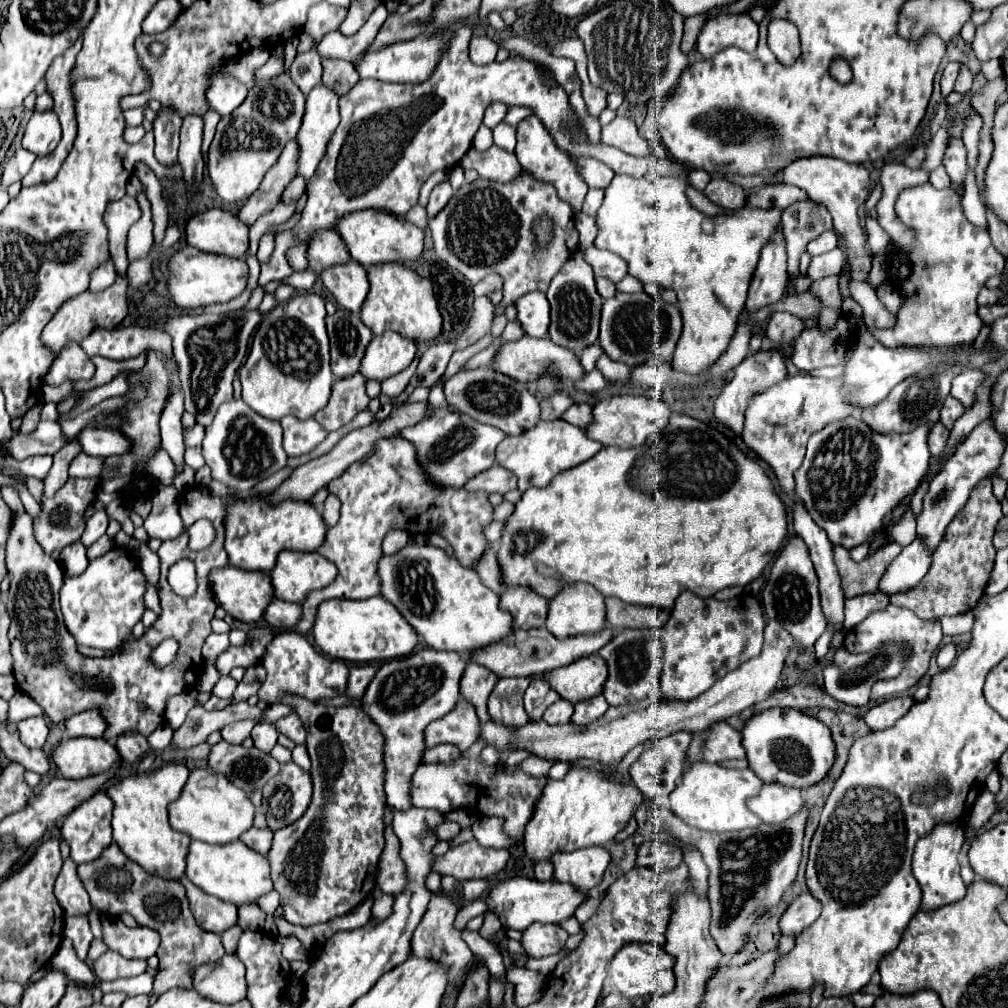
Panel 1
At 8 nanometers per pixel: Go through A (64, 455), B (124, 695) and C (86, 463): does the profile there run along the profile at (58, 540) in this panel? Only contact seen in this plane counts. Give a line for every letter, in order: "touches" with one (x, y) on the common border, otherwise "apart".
A: touches (57, 491)
B: touches (40, 545)
C: touches (84, 477)

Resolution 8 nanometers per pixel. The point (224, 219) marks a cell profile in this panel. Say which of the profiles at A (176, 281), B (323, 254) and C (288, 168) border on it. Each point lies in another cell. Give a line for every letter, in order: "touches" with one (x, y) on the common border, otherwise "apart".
A: touches (215, 252)
B: apart
C: touches (242, 220)

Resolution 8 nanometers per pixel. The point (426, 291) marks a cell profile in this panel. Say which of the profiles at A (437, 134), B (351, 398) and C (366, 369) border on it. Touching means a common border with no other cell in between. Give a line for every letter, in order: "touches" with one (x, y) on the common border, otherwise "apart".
A: apart
B: apart
C: touches (398, 333)

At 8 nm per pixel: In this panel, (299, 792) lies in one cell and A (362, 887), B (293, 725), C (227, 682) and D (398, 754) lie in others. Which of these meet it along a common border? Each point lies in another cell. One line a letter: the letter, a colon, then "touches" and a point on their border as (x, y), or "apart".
A: touches (306, 808)
B: apart
C: apart
D: apart

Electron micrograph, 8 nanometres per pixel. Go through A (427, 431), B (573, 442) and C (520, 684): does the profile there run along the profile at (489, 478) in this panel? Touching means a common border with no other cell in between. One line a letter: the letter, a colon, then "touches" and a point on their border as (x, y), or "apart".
A: touches (479, 473)
B: touches (504, 467)
C: apart

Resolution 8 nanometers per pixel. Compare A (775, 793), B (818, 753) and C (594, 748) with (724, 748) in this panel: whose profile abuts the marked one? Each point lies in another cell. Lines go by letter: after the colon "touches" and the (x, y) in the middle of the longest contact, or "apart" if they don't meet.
A: apart
B: touches (742, 744)
C: touches (713, 723)

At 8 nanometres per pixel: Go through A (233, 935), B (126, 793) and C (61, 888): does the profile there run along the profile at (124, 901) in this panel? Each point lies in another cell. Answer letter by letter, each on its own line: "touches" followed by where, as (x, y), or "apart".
A: touches (222, 944)
B: touches (140, 865)
C: touches (84, 886)

